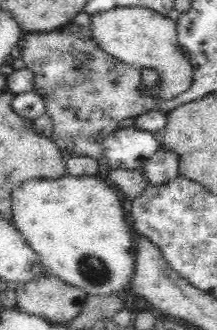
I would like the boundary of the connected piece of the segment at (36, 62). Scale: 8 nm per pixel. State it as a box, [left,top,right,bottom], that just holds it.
[18,21,160,160]

